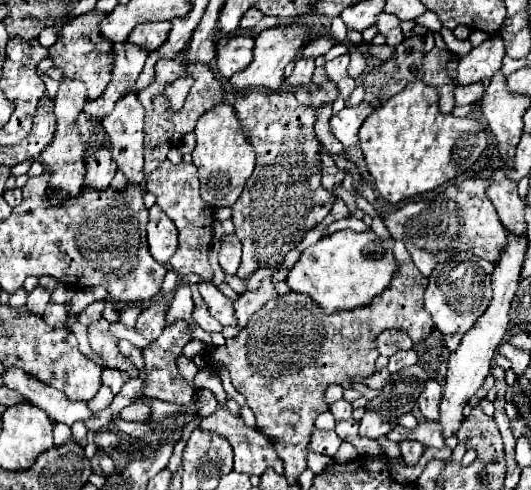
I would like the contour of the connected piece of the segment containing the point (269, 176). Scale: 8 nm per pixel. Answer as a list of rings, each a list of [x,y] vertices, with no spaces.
[[[327,80],[323,88],[329,88],[329,92],[321,90],[317,84],[309,86],[311,106],[297,102],[291,90],[263,92],[263,88],[251,88],[251,92],[237,94],[235,110],[257,154],[255,170],[243,194],[231,206],[235,234],[243,244],[243,260],[237,270],[241,280],[247,280],[257,268],[281,266],[285,254],[331,210],[333,198],[321,186],[319,140],[315,138],[313,124],[317,110],[339,98],[339,88],[331,80]]]

